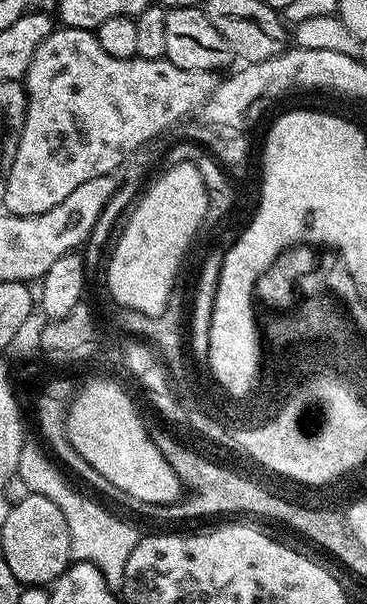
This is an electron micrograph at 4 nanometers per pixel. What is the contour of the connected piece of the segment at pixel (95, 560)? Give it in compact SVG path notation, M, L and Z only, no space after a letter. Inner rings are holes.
M30 442L23 443L16 473L17 479L19 481L22 479L27 493L40 492L52 498L56 506L60 506L60 514L64 514L64 522L68 522L71 557L75 561L83 560L99 568L107 584L121 585L124 578L124 566L128 566L128 554L132 554L136 542L140 539L140 532L137 532L128 521L113 516L104 505L89 500L84 493L77 492L74 488L69 488L61 480L63 469L50 456L49 458L36 445Z

